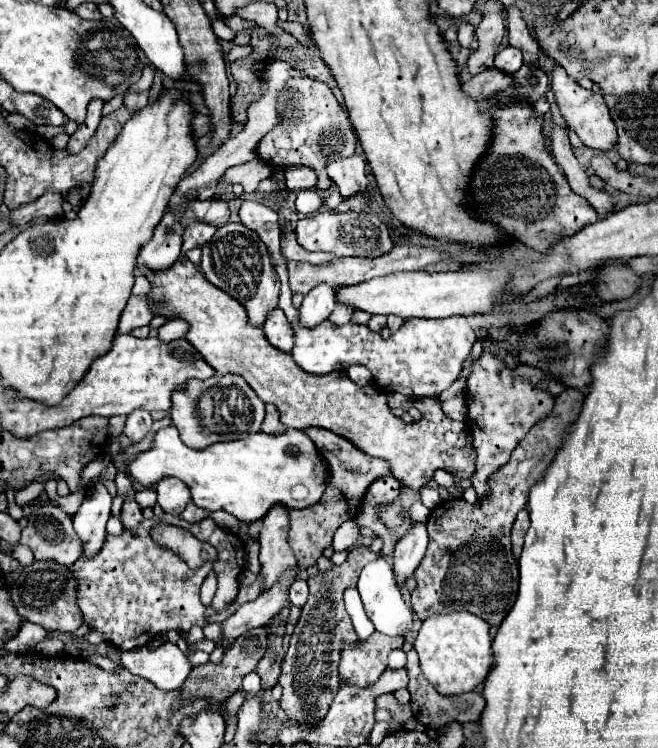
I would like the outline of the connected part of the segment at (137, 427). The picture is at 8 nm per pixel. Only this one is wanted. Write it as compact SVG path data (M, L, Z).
M138 409L138 411L128 415L126 427L124 427L124 435L128 439L132 439L134 443L140 443L148 435L150 429L152 429L152 417L150 417L150 413L144 411L144 409Z

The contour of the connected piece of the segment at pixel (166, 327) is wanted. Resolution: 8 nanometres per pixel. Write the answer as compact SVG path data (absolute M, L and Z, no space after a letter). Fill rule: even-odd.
M174 319L174 321L168 321L164 323L160 329L158 329L158 339L162 343L170 343L174 339L180 339L184 337L188 331L188 323L182 321L182 319Z

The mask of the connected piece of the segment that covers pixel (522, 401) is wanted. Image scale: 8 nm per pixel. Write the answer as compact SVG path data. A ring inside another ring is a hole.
M482 351L480 357L472 365L472 373L468 375L466 387L466 403L468 403L468 421L466 427L474 439L474 447L478 451L476 459L476 473L472 477L472 487L478 493L478 499L490 495L488 479L496 469L510 461L512 451L516 445L526 437L526 433L542 421L552 411L554 397L540 387L532 387L528 379L514 375L512 369L506 367L494 353Z

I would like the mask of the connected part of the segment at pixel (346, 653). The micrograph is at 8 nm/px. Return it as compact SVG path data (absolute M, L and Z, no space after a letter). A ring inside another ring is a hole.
M374 633L356 647L344 647L340 659L342 685L368 687L376 683L388 665L390 651L400 649L404 641L404 637L386 637L382 633Z

